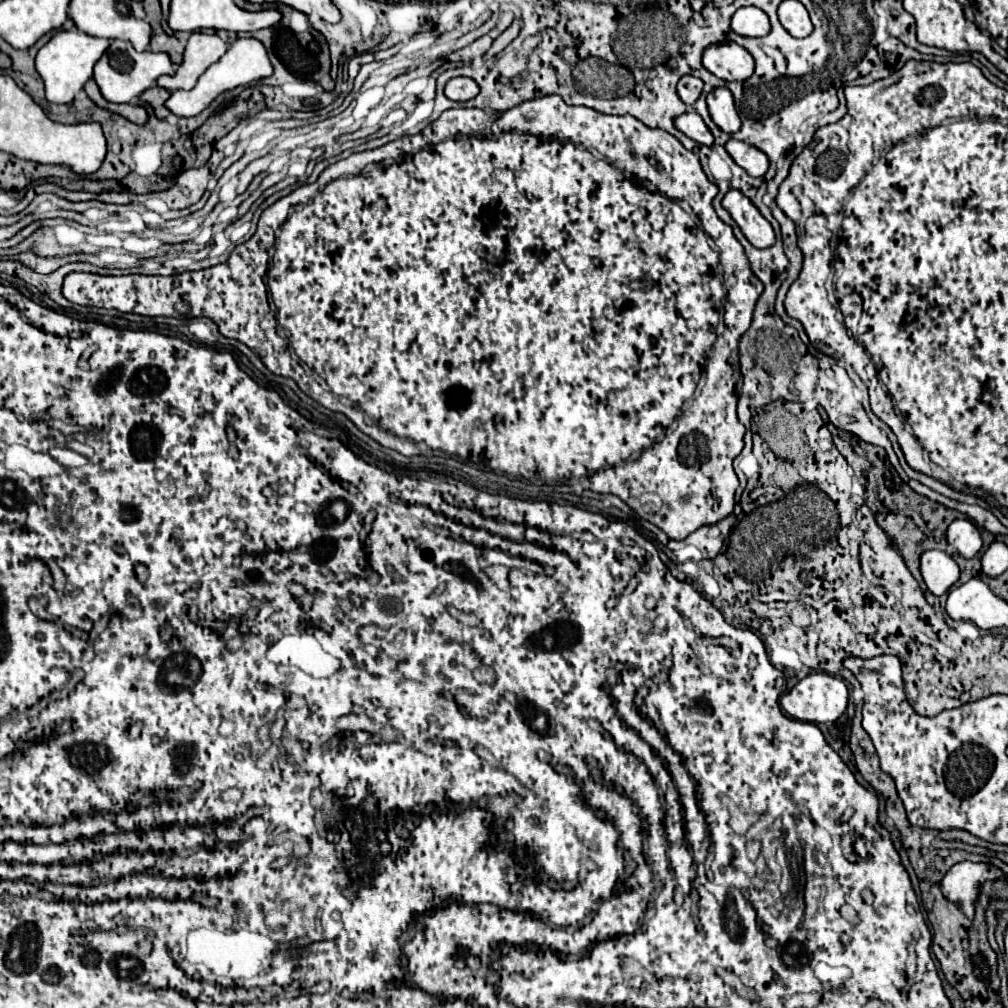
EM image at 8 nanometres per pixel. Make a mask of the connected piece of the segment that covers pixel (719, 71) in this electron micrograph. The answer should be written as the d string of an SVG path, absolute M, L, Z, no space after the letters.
M713 44L703 52L703 66L725 82L743 82L753 74L753 56L737 44Z

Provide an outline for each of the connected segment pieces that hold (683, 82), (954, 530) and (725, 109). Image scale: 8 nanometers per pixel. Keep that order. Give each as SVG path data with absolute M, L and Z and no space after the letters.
M683 76L677 84L677 94L687 106L693 106L697 102L697 98L701 96L701 90L703 90L703 82L695 76Z
M953 520L947 528L947 542L949 546L953 546L963 558L973 558L979 550L981 550L981 534L977 530L977 526L967 520Z
M715 88L707 94L707 106L713 122L727 134L735 134L741 128L739 114L733 104L733 96L727 88Z

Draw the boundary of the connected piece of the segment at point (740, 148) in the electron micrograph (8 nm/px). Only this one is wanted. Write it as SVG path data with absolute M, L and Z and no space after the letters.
M731 138L731 140L725 144L725 150L727 150L729 156L735 160L735 164L739 164L739 166L741 166L749 176L753 176L753 178L763 176L763 174L767 172L767 168L769 168L767 156L765 156L761 150L749 146L749 144L745 144L745 142L739 142L739 140L733 140L733 138Z

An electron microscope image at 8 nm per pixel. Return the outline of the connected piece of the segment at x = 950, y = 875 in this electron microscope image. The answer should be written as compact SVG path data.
M957 862L953 864L945 876L941 878L941 892L943 896L957 904L959 910L973 920L975 918L975 906L979 900L981 886L987 880L997 880L997 878L1007 878L995 864L991 862Z

